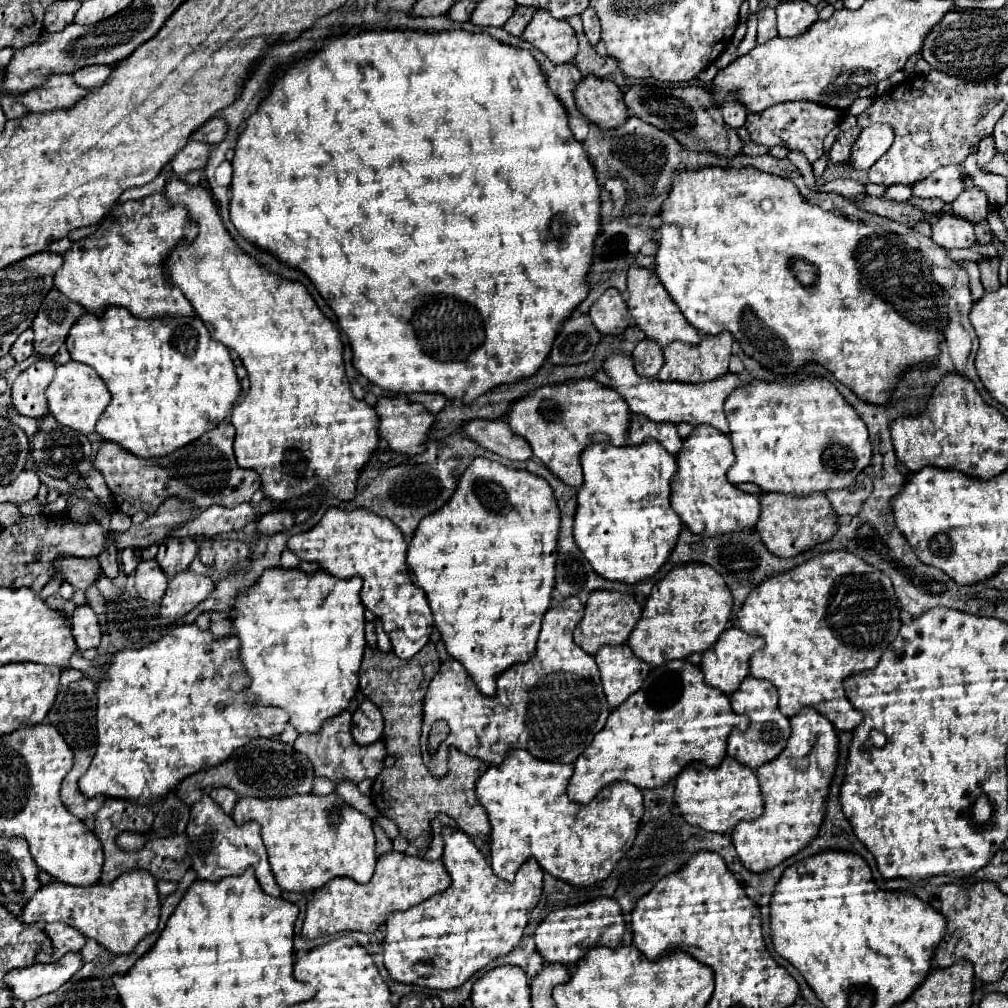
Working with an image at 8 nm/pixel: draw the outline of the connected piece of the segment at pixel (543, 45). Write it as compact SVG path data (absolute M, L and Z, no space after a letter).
M538 10L520 36L544 52L554 64L566 64L578 52L576 32L566 20L554 20L550 12Z

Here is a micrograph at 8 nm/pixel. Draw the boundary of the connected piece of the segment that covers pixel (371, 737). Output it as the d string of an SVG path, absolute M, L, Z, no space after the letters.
M364 700L360 708L352 714L354 740L362 746L370 746L382 738L382 728L384 728L384 720L378 706L372 704L370 700Z

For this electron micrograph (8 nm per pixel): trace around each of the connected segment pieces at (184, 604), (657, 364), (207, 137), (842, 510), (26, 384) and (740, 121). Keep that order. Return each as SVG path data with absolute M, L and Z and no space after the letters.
M190 570L176 574L168 582L168 590L158 608L160 626L176 624L188 612L192 612L200 602L204 602L212 592L214 592L212 580L198 576Z
M642 340L634 348L634 352L632 352L632 360L634 360L634 370L640 376L644 376L644 378L656 378L656 374L660 372L662 364L664 364L662 348L656 342Z
M214 116L210 122L206 122L202 128L198 128L192 138L206 142L206 144L220 144L220 140L224 138L226 132L228 132L228 124L222 118Z
M862 472L852 488L826 492L826 496L838 516L856 516L862 504L868 500L870 492L872 492L872 480Z
M40 360L32 364L26 372L22 372L14 384L12 384L12 406L18 414L36 418L48 414L48 402L46 402L46 388L50 386L54 378L56 366L52 362Z
M732 98L730 100L726 100L724 104L722 104L722 118L726 120L726 124L730 126L730 128L734 128L734 130L738 130L738 128L742 128L744 126L744 120L746 120L746 108L740 104L740 102L734 102Z

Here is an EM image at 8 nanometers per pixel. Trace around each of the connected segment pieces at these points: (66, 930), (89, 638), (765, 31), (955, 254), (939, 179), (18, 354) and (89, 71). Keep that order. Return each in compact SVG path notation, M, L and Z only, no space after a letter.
M42 924L42 930L50 936L54 950L52 954L40 952L38 962L56 962L68 952L80 952L86 944L86 938L68 924Z
M80 606L74 610L72 634L74 634L80 650L98 648L100 638L102 638L102 628L100 628L100 622L96 620L96 614L90 606Z
M764 8L756 16L758 16L758 42L764 44L764 42L776 38L778 30L776 30L776 12L774 12L774 8Z
M950 250L948 252L954 260L970 260L970 262L982 262L982 254L978 254L978 252L972 252L972 250Z
M944 166L930 174L926 180L912 186L914 196L920 198L940 198L946 204L952 204L966 190L960 166Z
M30 328L16 338L16 342L14 342L12 348L10 348L10 354L14 356L16 362L22 362L22 360L26 360L30 354L34 354L32 342L34 342L34 334L32 334Z
M86 66L78 72L74 72L74 80L82 86L82 88L100 88L108 78L110 78L110 70L112 66Z

